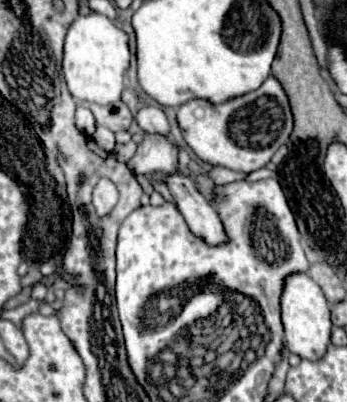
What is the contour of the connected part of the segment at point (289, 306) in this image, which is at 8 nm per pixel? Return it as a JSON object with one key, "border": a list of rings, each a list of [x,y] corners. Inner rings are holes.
{"border":[[[307,274],[287,276],[281,296],[281,318],[289,352],[301,356],[303,360],[321,360],[321,356],[325,356],[327,346],[331,344],[331,312],[321,288]]]}

